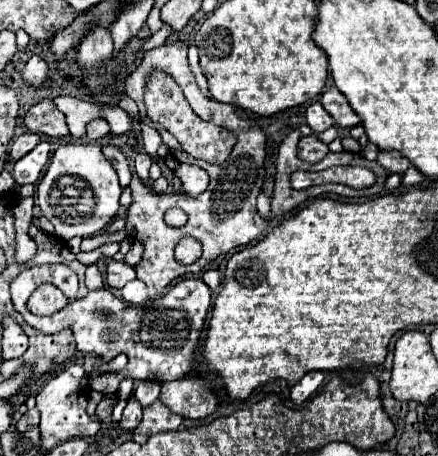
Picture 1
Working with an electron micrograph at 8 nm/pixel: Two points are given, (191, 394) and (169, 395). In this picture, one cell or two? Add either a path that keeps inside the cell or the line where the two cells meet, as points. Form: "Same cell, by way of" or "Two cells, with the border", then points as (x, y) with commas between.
Same cell, by way of (180, 394)

